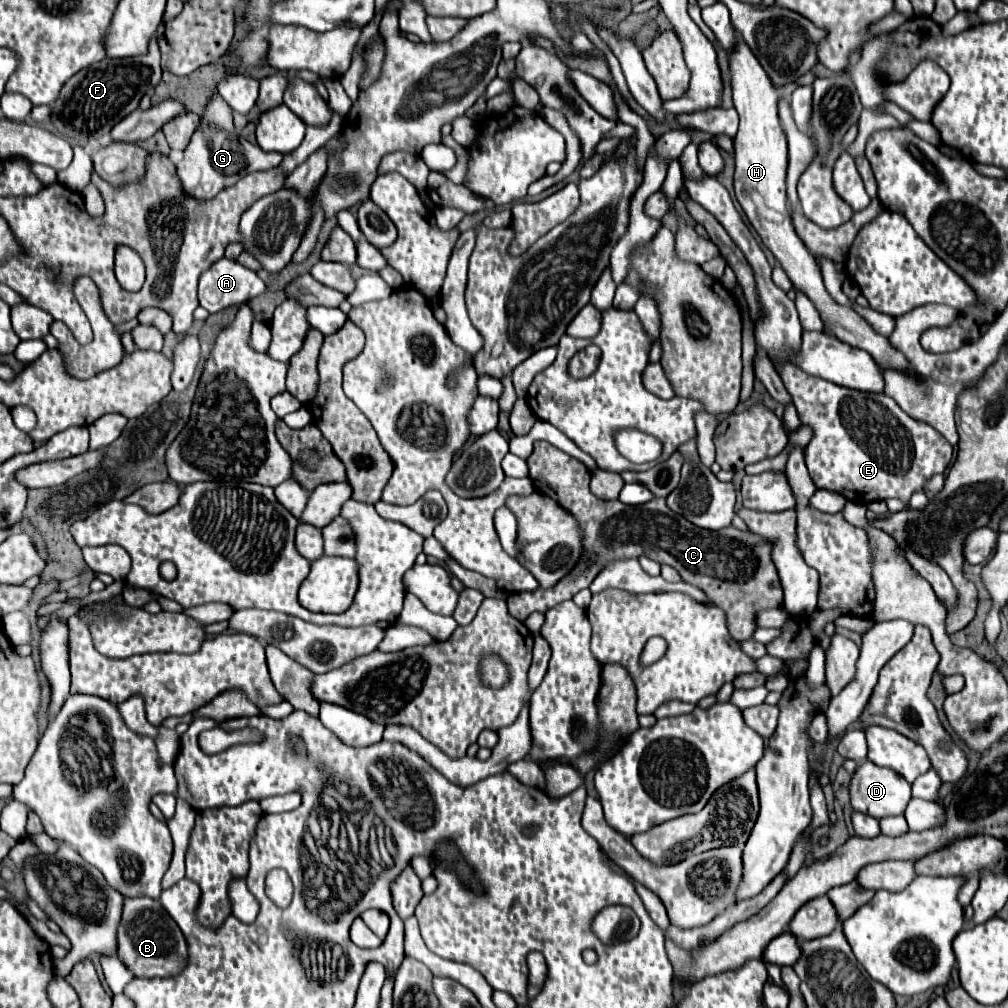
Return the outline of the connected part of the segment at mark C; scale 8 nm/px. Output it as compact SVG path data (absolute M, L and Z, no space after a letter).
M534 442L534 452L528 458L528 468L530 468L530 480L534 482L534 486L546 492L550 498L556 498L556 502L568 514L576 518L582 530L582 548L584 550L576 566L562 580L558 580L552 588L510 594L508 612L516 620L524 622L532 612L548 612L556 604L564 600L572 600L574 594L578 594L582 588L588 588L592 584L592 580L598 576L598 572L606 564L616 562L616 560L626 560L626 558L640 558L640 556L646 556L658 564L672 566L682 576L684 582L700 588L706 596L710 596L710 600L726 612L726 626L734 640L750 640L752 632L756 630L754 616L758 610L782 606L782 586L780 586L780 578L776 574L774 562L770 560L770 542L764 540L762 536L752 534L752 532L742 532L734 526L722 528L718 532L698 528L690 524L684 516L678 516L676 512L672 512L666 506L664 498L652 498L650 502L638 504L638 506L626 506L620 500L600 500L590 492L590 470L586 470L586 466L580 460L574 460L572 456L566 456L562 450L554 448L550 442Z

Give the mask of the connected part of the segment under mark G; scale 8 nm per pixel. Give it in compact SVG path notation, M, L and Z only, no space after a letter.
M212 90L210 100L204 106L204 114L200 118L200 126L192 134L190 144L184 150L184 158L178 162L178 178L184 186L184 190L194 198L214 198L222 188L228 188L236 184L242 176L274 168L284 160L286 154L282 152L262 152L258 146L250 144L246 138L240 136L240 130L234 126L232 120L232 108L218 96L216 90Z

